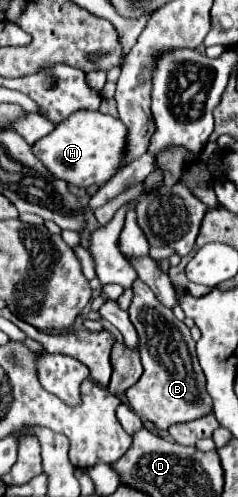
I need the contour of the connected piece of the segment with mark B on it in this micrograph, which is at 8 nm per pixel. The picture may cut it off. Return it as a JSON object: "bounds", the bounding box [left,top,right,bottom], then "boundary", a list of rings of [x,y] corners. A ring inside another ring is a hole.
{"bounds":[125,279,211,429],"boundary":[[[139,279],[131,289],[133,299],[127,313],[139,333],[139,353],[145,371],[137,385],[125,393],[129,407],[159,429],[169,429],[175,423],[187,423],[211,413],[211,397],[205,389],[205,375],[199,365],[189,327],[177,321],[173,311],[155,299],[151,289],[139,289]]]}

